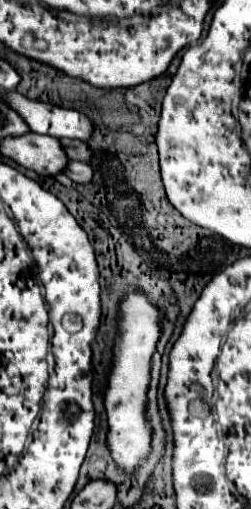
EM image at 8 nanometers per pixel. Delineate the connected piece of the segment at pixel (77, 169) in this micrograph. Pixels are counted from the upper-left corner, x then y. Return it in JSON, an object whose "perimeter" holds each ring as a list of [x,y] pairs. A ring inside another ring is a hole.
{"perimeter":[[[70,162],[66,168],[66,174],[72,178],[74,184],[90,184],[92,182],[92,166],[84,162]]]}

